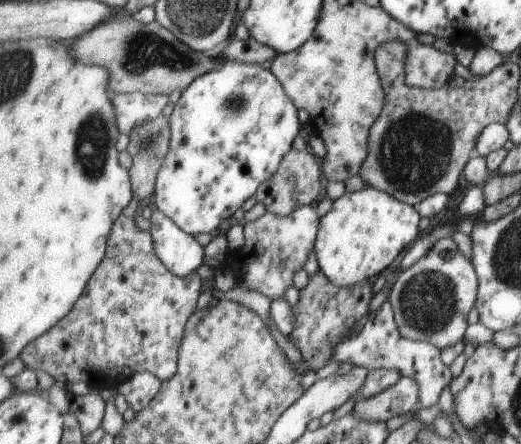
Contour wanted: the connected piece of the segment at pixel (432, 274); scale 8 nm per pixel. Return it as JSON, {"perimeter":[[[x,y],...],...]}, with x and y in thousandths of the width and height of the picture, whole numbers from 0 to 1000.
{"perimeter":[[[852,536],[820,574],[764,619],[745,673],[775,761],[823,766],[850,788],[891,764],[896,709],[912,689],[916,660],[917,626],[904,588],[891,579],[868,536]]]}

